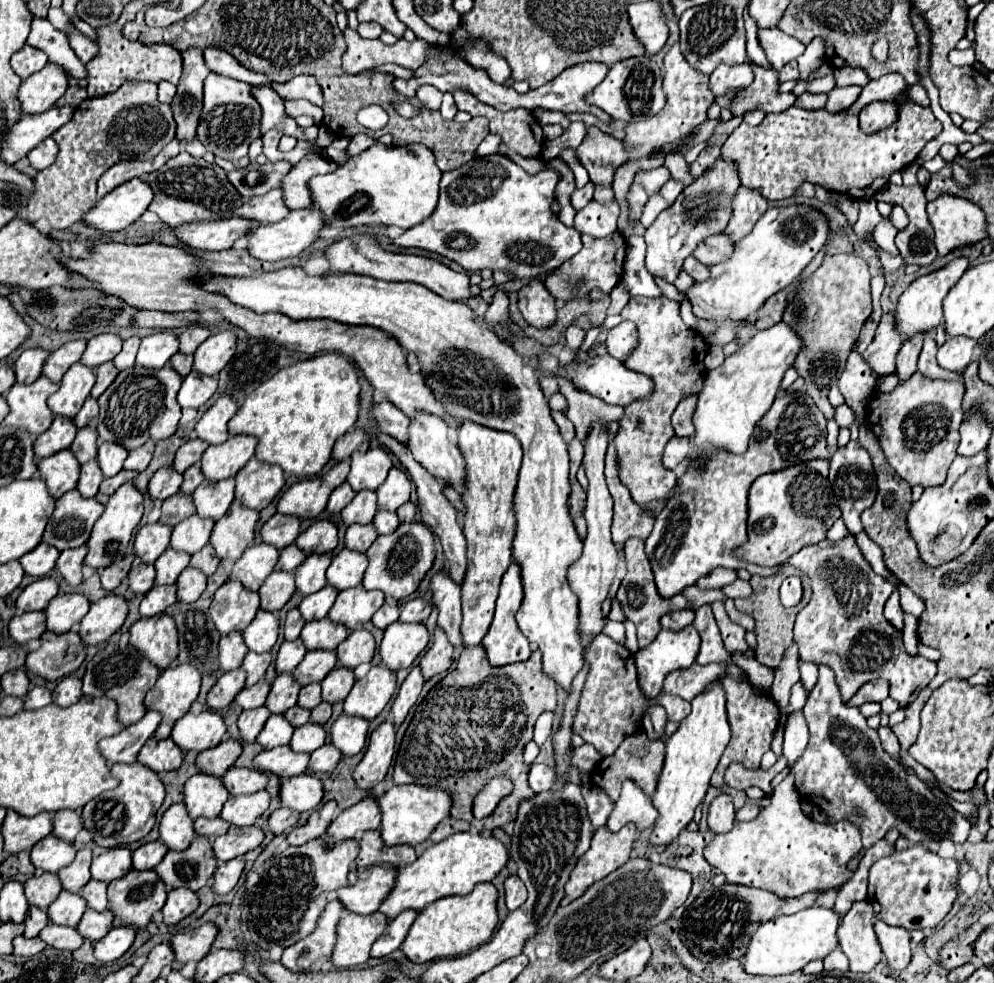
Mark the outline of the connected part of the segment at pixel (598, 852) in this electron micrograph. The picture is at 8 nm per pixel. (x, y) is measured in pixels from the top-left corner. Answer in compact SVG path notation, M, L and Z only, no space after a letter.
M626 824L620 832L610 832L606 826L598 828L594 832L594 838L592 838L592 846L590 850L578 860L568 884L566 884L566 896L564 896L564 904L570 904L572 900L580 898L582 892L586 892L594 882L606 878L610 872L618 870L622 864L628 862L630 858L630 852L632 852L632 846L634 846L634 838L636 838L636 824Z

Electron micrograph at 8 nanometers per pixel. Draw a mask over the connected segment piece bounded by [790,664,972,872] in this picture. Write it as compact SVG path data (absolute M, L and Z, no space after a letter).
M820 664L818 672L818 682L802 708L810 728L810 740L804 754L794 766L790 766L790 774L794 776L798 794L802 798L808 796L808 800L826 814L826 822L846 820L860 828L864 846L848 864L848 870L854 872L864 856L864 850L872 848L872 844L882 840L892 828L896 828L910 844L930 840L940 842L946 838L954 844L966 842L972 822L950 804L938 800L916 774L906 772L888 756L888 752L880 746L878 732L866 726L866 718L858 712L858 708L850 708L842 702L840 688L830 666Z

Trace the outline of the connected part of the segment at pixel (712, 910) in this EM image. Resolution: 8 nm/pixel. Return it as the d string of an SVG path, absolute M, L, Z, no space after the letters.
M724 884L720 888L708 888L686 908L682 916L680 938L700 962L728 962L730 958L742 958L748 950L752 934L760 924L782 914L794 914L808 906L814 906L820 894L822 892L814 890L802 894L800 898L780 898L770 890L742 884Z

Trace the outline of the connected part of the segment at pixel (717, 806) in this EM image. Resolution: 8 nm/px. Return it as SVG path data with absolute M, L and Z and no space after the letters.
M720 794L712 800L710 812L708 812L708 826L712 832L722 834L732 830L734 826L734 806L732 806L732 796Z

